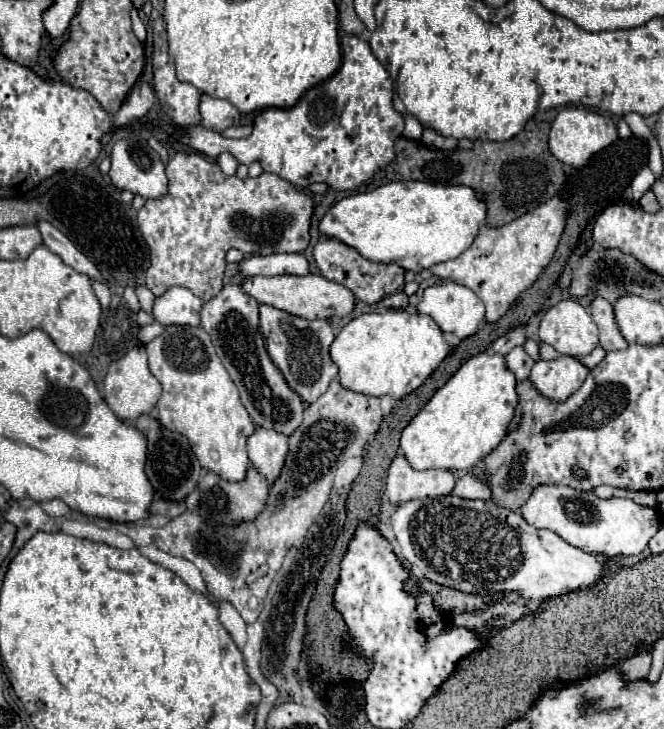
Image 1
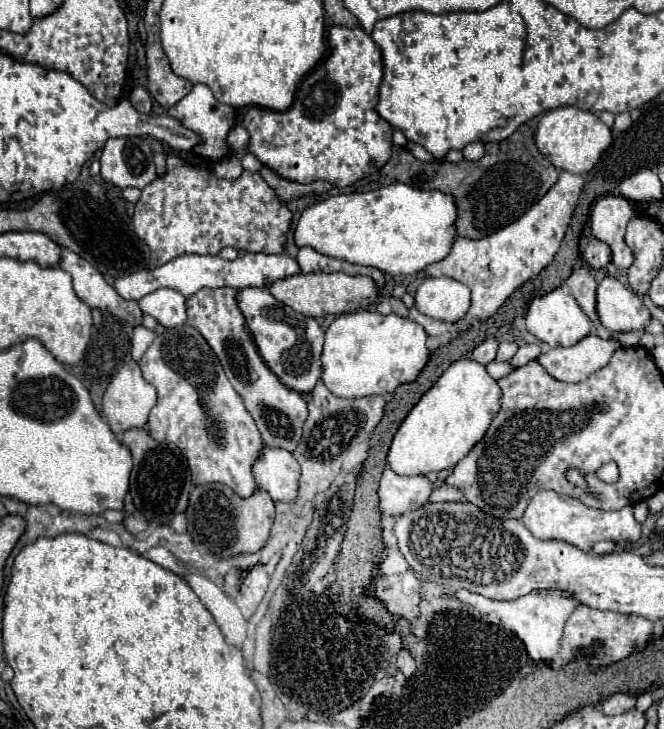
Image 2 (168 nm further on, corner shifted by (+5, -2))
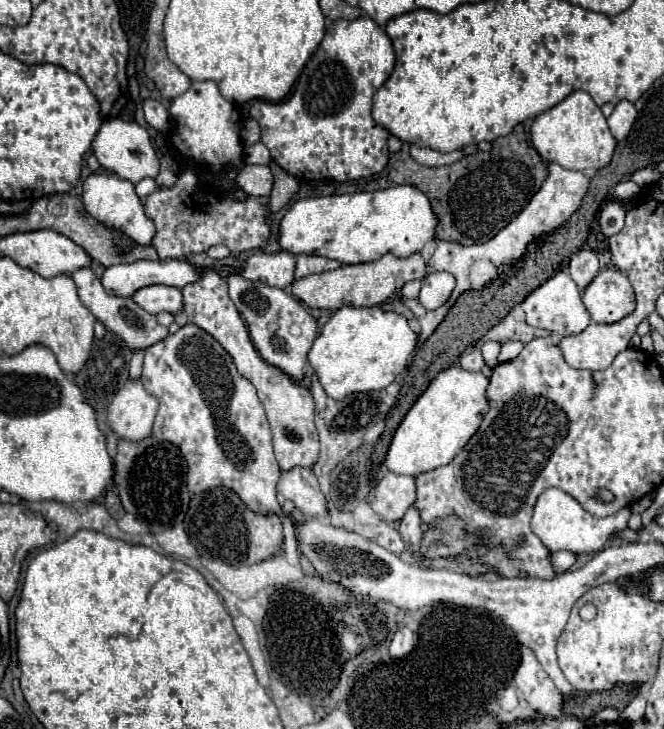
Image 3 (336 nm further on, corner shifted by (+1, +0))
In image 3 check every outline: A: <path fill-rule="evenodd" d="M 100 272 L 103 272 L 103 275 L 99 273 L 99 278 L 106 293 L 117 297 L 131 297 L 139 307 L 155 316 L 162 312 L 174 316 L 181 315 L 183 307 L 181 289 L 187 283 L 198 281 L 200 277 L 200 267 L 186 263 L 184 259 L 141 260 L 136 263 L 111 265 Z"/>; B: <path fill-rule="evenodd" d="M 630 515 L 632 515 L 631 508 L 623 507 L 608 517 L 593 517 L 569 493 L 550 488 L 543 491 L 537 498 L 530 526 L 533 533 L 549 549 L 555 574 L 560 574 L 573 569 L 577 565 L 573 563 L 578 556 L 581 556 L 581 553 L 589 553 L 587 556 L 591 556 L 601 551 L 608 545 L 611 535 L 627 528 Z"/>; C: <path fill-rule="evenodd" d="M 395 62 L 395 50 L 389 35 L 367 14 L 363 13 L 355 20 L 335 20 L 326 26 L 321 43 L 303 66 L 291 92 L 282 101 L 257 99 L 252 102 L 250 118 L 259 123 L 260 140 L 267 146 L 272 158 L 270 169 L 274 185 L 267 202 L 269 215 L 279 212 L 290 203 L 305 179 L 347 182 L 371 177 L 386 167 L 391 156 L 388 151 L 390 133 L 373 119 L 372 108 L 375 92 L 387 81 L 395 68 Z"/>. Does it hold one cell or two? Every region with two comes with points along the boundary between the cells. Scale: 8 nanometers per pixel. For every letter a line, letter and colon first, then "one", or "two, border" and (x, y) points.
A: two, border (180, 289), (166, 284), (147, 284), (138, 288), (130, 296)
B: two, border (551, 553), (556, 550), (569, 550), (578, 555)
C: two, border (272, 162), (276, 162), (296, 176), (301, 182)

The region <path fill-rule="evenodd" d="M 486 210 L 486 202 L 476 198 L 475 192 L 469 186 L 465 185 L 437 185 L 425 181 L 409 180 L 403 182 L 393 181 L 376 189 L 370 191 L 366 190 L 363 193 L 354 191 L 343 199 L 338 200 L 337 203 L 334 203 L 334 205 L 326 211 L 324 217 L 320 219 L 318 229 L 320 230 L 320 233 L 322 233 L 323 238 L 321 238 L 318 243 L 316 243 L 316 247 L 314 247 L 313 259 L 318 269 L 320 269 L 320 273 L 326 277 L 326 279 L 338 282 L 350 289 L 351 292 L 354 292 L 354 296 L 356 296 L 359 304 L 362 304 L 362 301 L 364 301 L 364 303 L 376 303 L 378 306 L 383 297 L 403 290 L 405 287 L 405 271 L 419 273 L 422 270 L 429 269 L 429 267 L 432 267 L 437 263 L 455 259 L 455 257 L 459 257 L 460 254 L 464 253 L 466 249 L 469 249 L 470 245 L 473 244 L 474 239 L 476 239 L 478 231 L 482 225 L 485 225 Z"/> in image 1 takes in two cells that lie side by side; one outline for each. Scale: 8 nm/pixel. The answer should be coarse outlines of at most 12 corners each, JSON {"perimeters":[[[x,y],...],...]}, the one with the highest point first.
{"perimeters":[[[393,181],[334,203],[323,238],[419,273],[486,222],[465,185]],[[321,238],[313,259],[359,304],[403,290],[405,270]]]}

